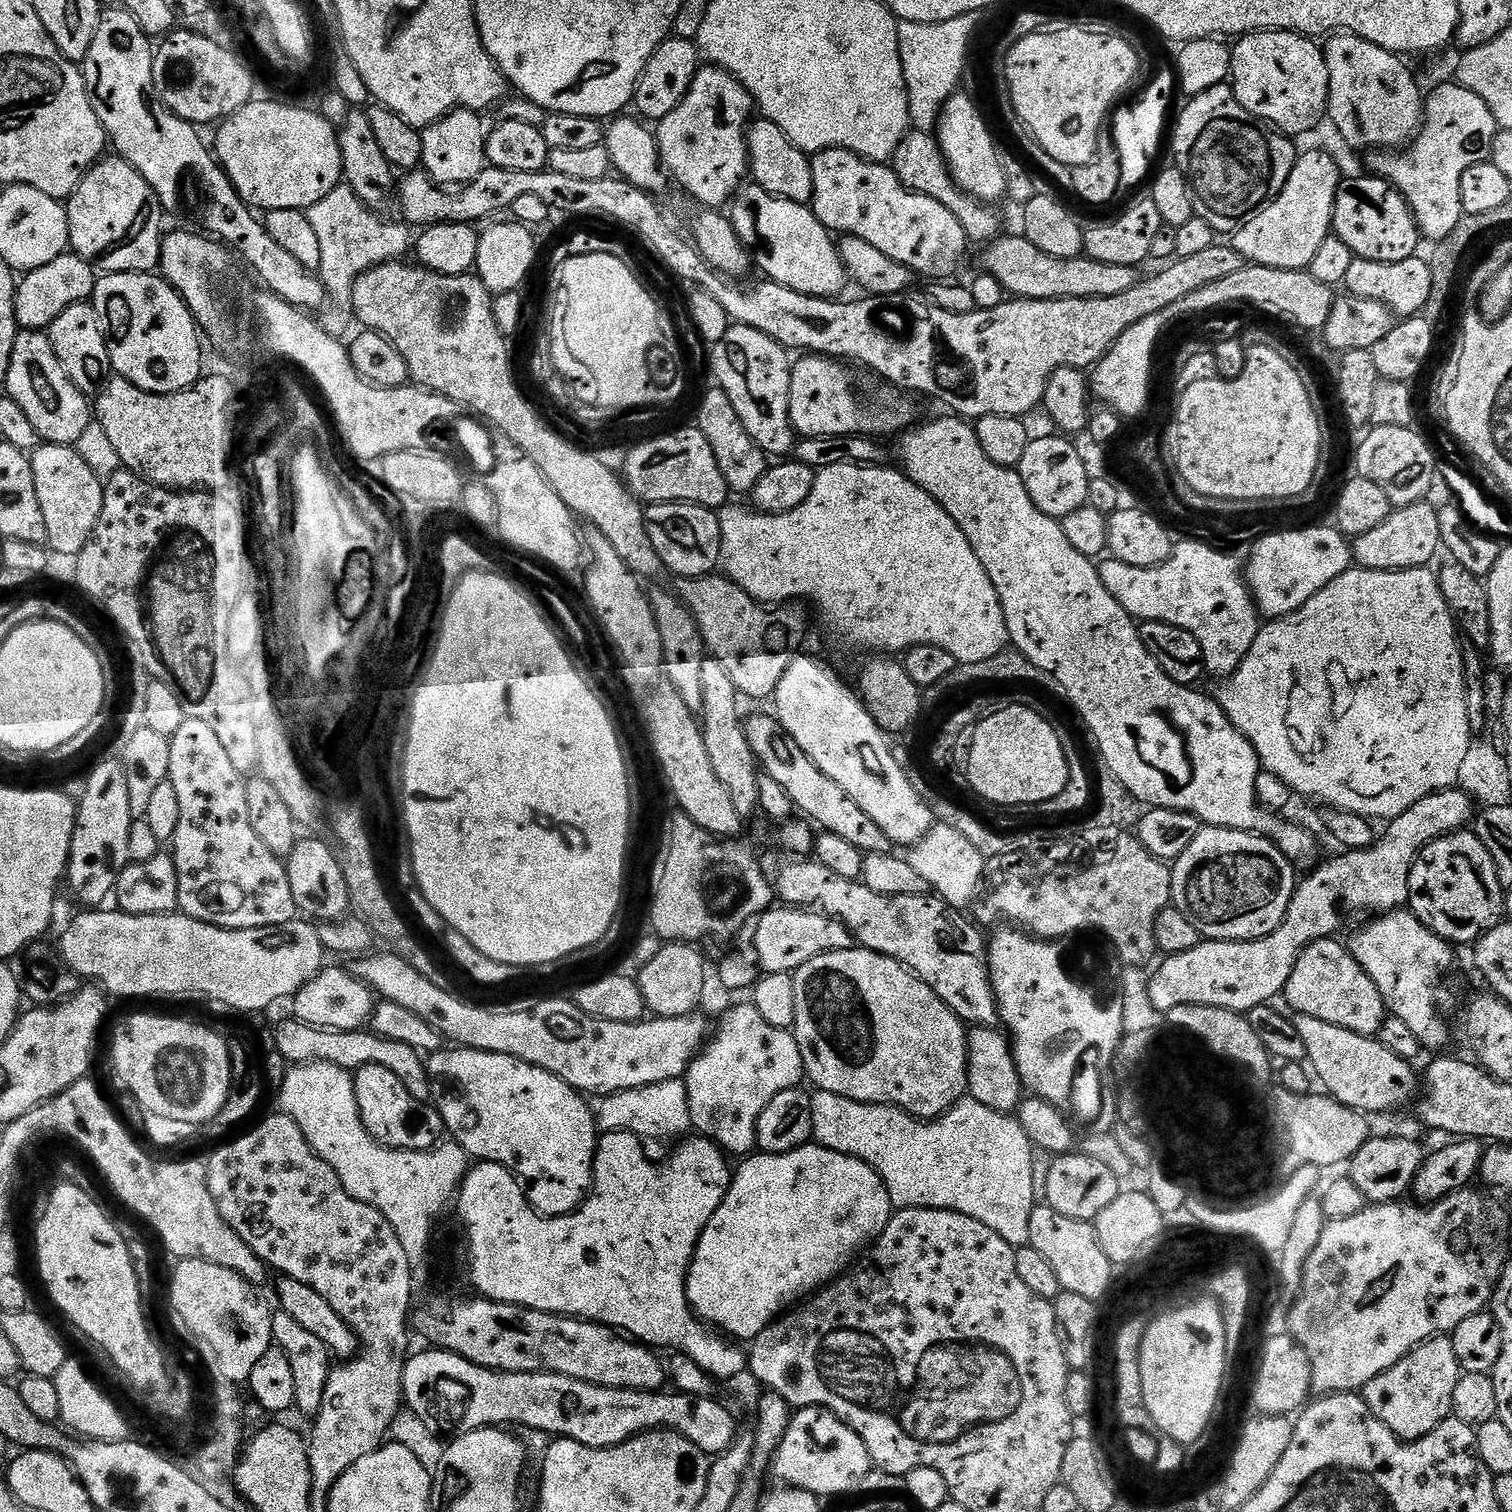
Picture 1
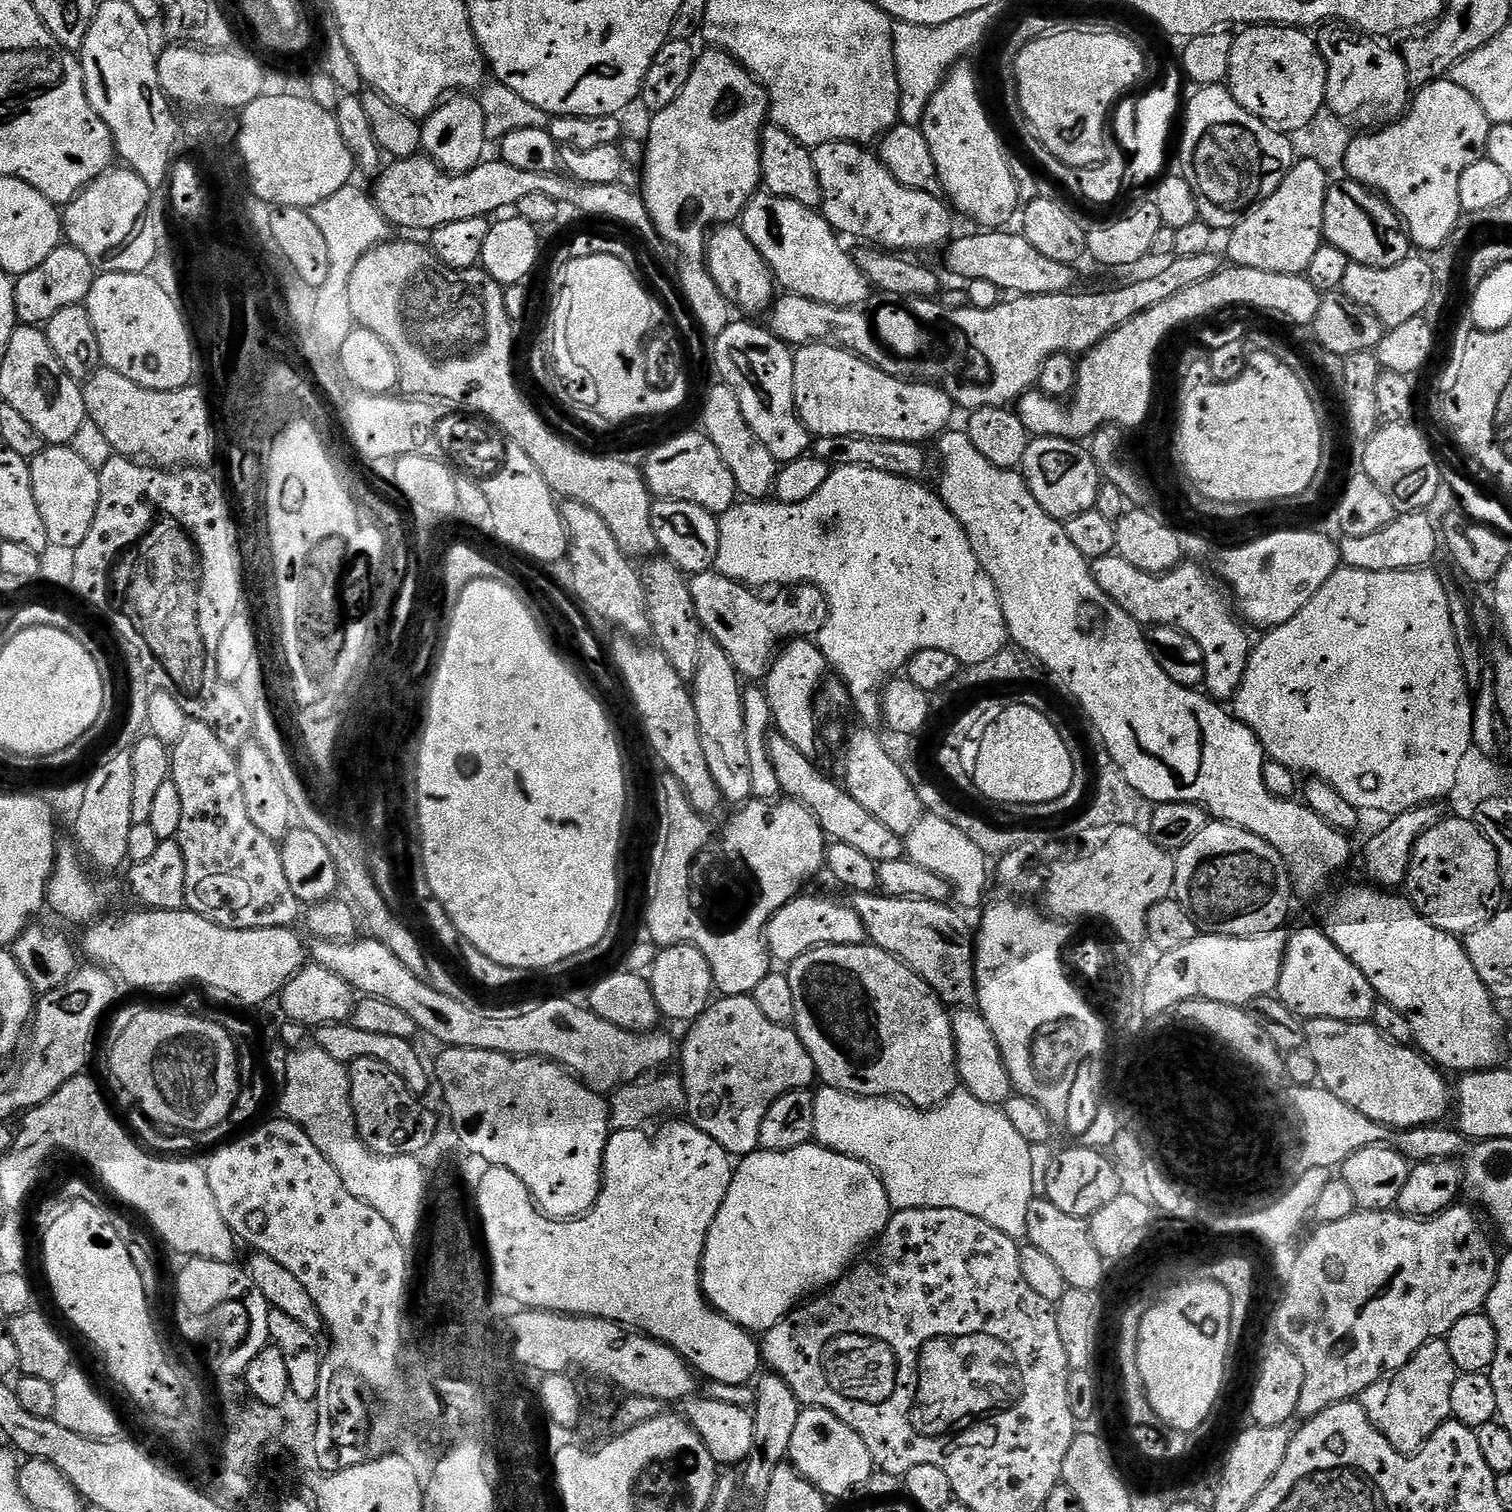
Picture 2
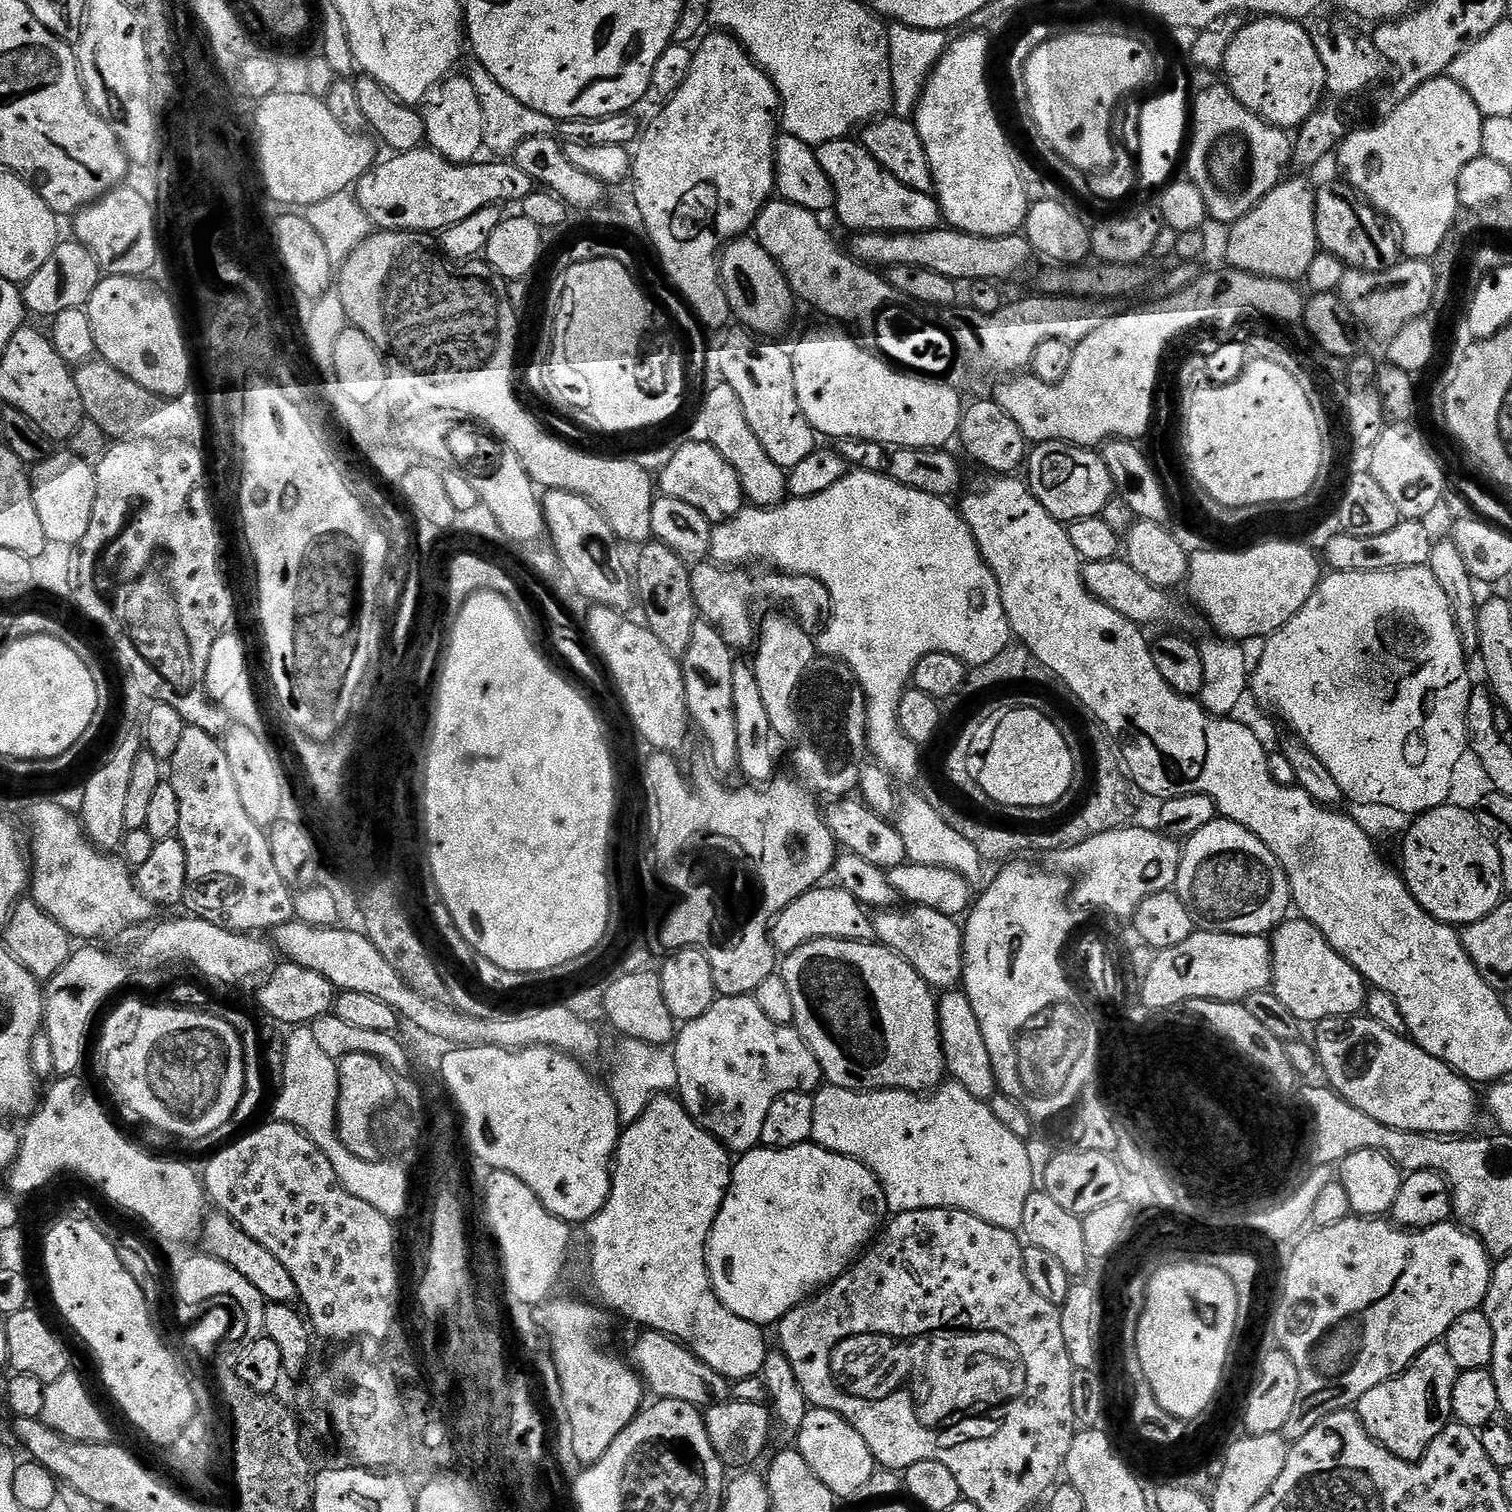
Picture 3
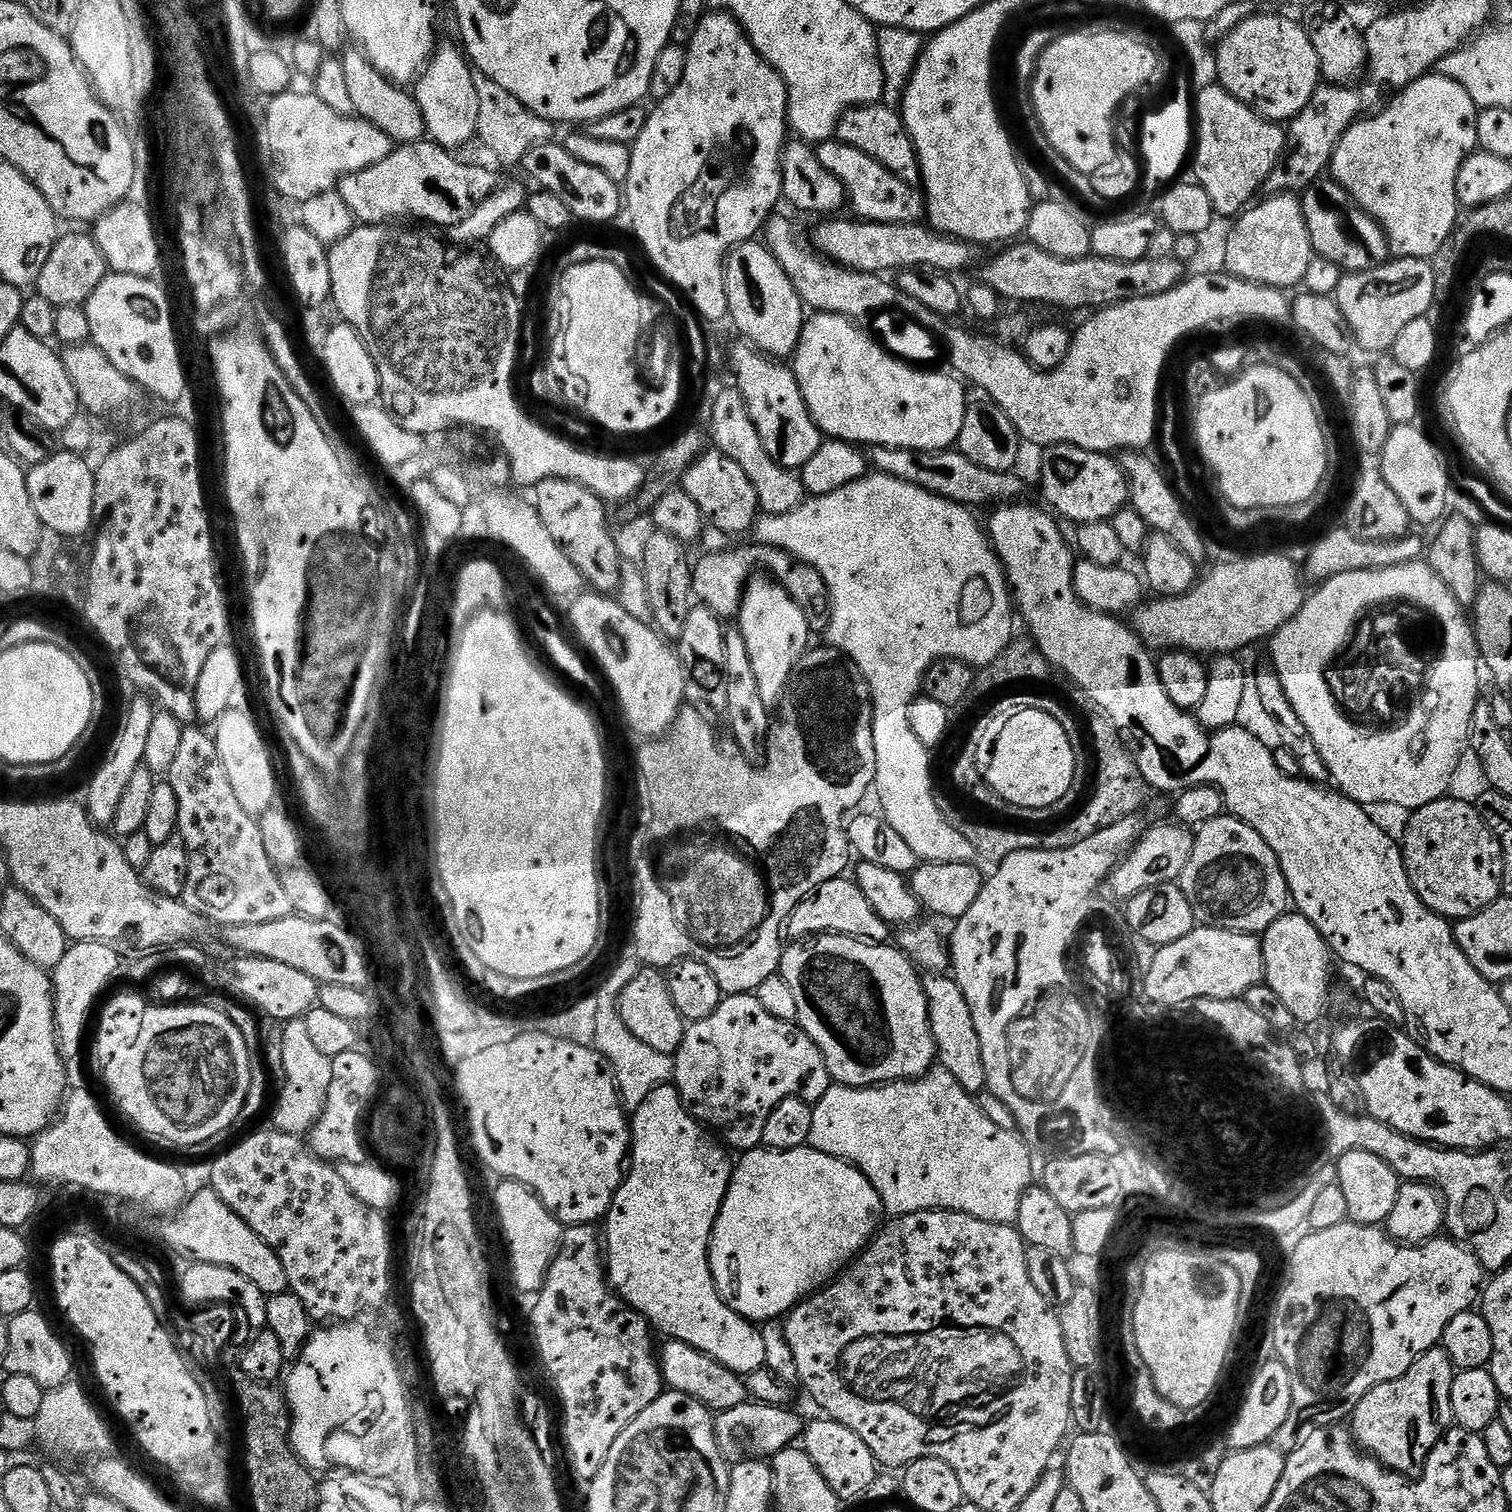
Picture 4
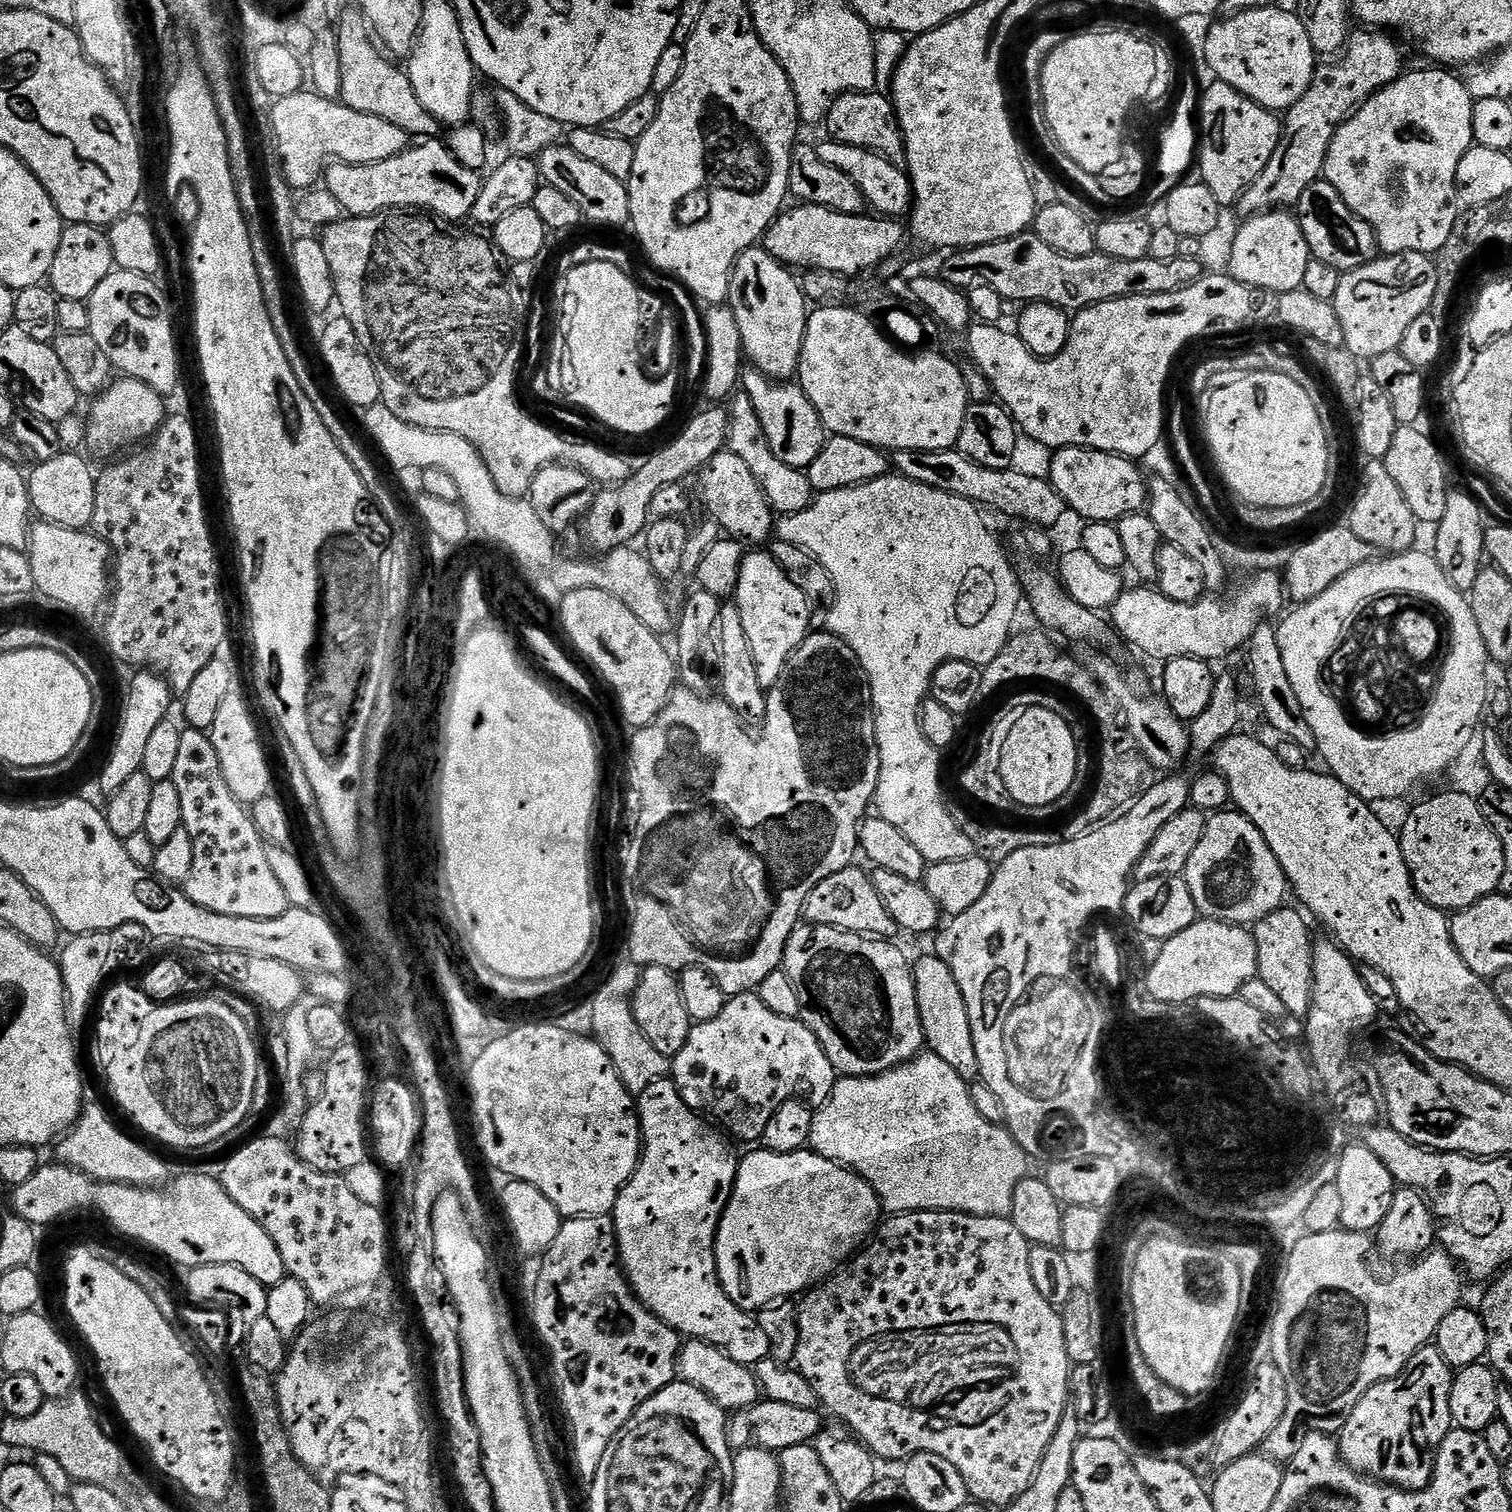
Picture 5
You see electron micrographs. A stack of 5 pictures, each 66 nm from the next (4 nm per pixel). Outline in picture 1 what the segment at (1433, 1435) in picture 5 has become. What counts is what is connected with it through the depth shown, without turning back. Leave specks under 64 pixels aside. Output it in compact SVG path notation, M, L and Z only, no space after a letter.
M1437 1334L1412 1349L1409 1356L1402 1358L1402 1362L1378 1374L1378 1378L1362 1389L1362 1395L1372 1413L1383 1424L1390 1426L1399 1440L1411 1442L1430 1434L1443 1420L1452 1416L1454 1389L1461 1375L1458 1354L1454 1354L1451 1339Z

